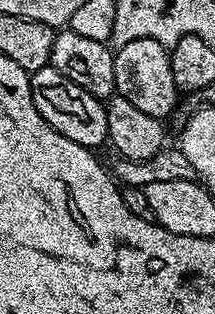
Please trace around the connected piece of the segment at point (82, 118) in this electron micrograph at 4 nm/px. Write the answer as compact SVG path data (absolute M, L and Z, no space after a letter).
M51 66L32 72L29 84L35 109L39 109L43 121L47 121L51 129L63 133L67 141L75 141L84 147L97 149L101 142L104 144L108 140L106 104L91 93L87 93L87 89L75 85L75 81L67 81L63 73L59 73Z

